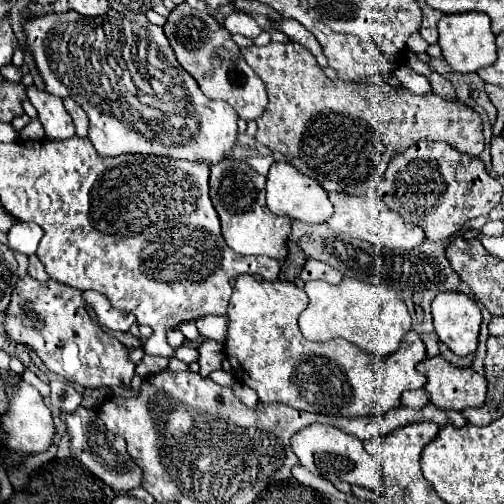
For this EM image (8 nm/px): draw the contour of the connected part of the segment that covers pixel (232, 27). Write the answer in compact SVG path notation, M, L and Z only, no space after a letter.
M232 13L224 19L224 27L230 31L230 33L240 33L248 39L256 39L258 33L262 31L256 23L256 19L248 13Z

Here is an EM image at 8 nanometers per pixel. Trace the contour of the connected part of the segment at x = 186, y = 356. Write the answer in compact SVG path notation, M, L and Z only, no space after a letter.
M180 345L178 349L174 349L174 357L184 361L184 363L192 363L198 359L198 351L194 347L188 347L188 345Z

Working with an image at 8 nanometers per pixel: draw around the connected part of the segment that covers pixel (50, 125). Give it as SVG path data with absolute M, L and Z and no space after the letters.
M30 85L28 99L38 109L38 119L44 125L48 139L70 139L74 135L74 123L68 117L68 111L64 109L60 97Z

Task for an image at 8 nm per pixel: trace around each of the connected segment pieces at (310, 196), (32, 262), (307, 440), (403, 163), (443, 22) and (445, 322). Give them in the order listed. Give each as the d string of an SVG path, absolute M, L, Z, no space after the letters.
M274 163L270 167L266 175L266 203L272 213L300 219L304 223L326 223L332 215L332 203L320 183L296 171L290 163Z
M36 254L28 256L29 258L29 274L40 282L45 282L50 279L49 275L45 272L42 262L38 259Z
M308 425L292 437L292 451L300 463L310 469L314 475L320 475L332 483L346 481L350 485L360 485L366 489L382 489L382 465L378 465L372 455L366 451L364 443L332 425Z
M418 141L390 161L376 193L404 221L422 227L430 241L446 241L470 219L488 215L500 203L502 185L486 173L478 157L460 153L448 143Z
M460 13L460 15L442 15L438 21L438 45L442 47L442 55L448 65L458 73L478 71L480 67L488 67L496 61L496 43L494 33L490 29L490 19L486 13Z
M440 293L432 301L434 331L454 355L474 355L480 333L480 307L464 293Z

